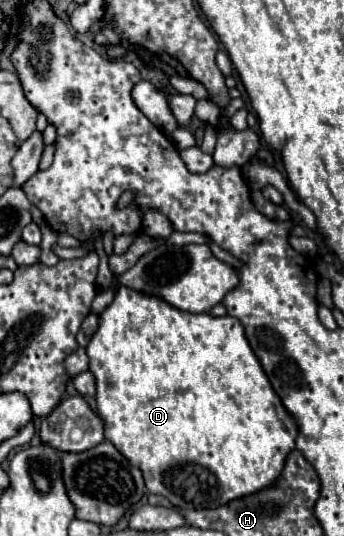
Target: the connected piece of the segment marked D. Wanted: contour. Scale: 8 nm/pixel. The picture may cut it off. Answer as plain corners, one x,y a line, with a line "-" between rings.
119,286
113,302
101,312
99,328
91,336
85,350
89,356
89,370
95,376
97,410
105,422
105,438
109,442
113,442
113,446
117,446
117,450
121,450
121,454
125,454
125,458
129,462
133,462
133,466
141,468
147,490
151,494
161,494
173,506
183,508
183,510
217,508
221,504
227,504
233,498
257,492
265,486
271,486
275,482
275,478
281,474
287,454
295,448
297,426
295,426
293,418
287,414
287,410
283,408
275,390
271,388
267,374
263,372
257,356
253,354
253,350
245,338
245,328
237,318
183,312
183,310
177,310
175,306
167,304
159,296
149,296
149,294
141,294
139,290
129,290
127,286

